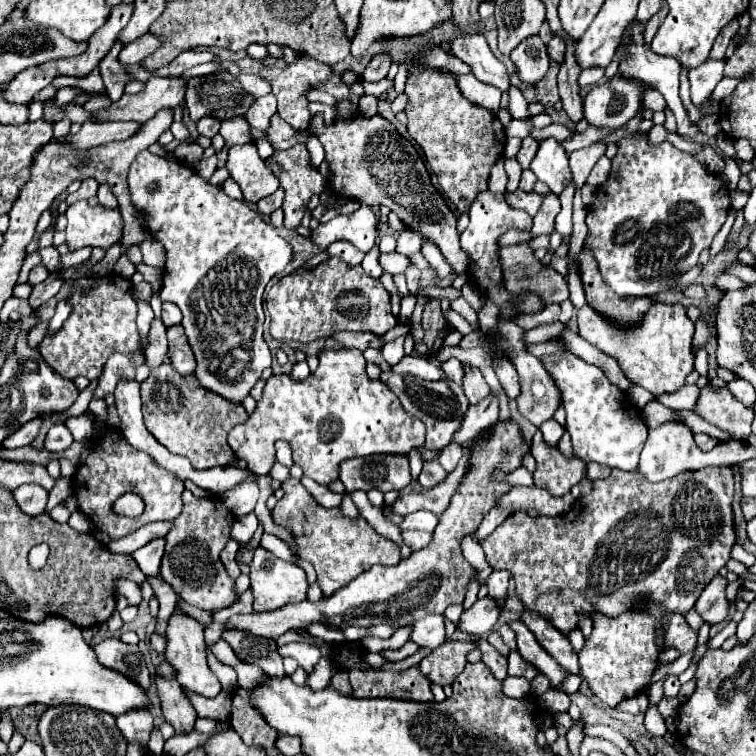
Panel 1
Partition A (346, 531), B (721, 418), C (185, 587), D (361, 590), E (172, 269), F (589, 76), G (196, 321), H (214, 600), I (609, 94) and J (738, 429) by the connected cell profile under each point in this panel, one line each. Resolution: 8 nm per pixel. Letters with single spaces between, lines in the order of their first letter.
A
B J
C H
D
E G
F
I

